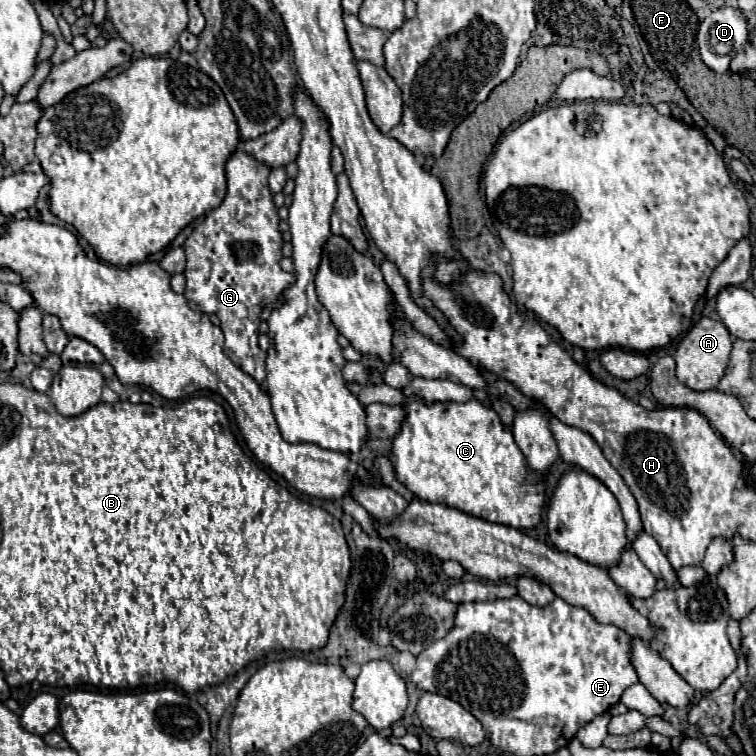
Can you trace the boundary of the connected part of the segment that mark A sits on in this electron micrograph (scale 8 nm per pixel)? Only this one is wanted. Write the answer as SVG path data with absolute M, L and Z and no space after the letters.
M701 317L691 331L681 339L675 351L675 363L677 363L677 379L687 385L693 391L709 391L715 389L721 381L729 356L731 353L731 335L725 329L721 321L713 321L709 317Z

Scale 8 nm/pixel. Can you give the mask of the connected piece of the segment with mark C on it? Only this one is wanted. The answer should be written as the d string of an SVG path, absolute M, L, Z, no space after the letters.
M415 399L405 403L403 409L405 419L391 445L391 463L395 477L421 501L441 503L467 515L515 529L529 529L539 523L541 507L545 501L543 477L527 467L525 457L517 447L511 431L503 427L499 415L493 409L485 407L477 399L471 399L467 403L425 403L421 399Z

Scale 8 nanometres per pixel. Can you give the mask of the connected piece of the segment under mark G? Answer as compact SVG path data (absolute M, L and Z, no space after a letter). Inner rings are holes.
M239 149L231 155L227 161L227 195L223 203L209 211L185 241L187 287L183 293L193 309L219 317L225 335L225 355L259 385L265 381L267 359L267 353L257 345L259 315L295 281L291 273L279 267L283 257L281 231L277 229L279 215L267 187L267 175L269 169L245 151ZM261 235L267 239L265 243L261 243Z

